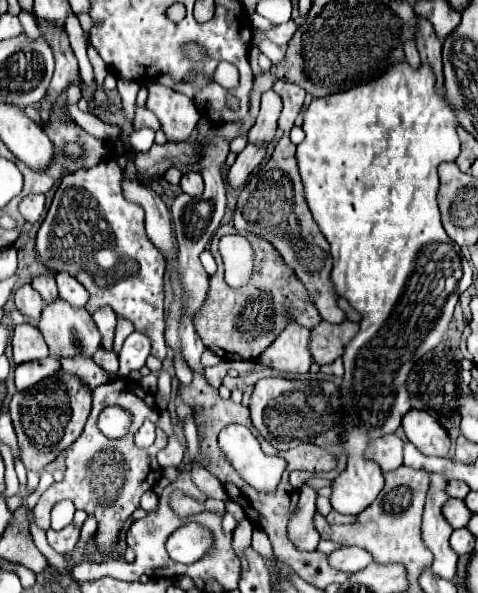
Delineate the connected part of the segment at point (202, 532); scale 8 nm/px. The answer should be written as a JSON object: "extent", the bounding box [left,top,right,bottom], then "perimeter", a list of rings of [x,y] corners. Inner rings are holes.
{"extent":[167,522,213,564],"perimeter":[[[187,522],[177,528],[167,540],[167,552],[175,562],[193,564],[205,556],[213,546],[213,534],[201,526]],[[197,530],[197,532],[195,532]]]}

